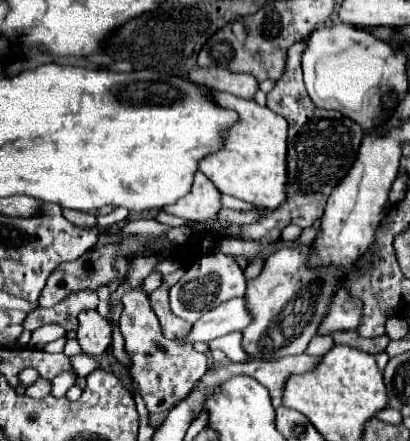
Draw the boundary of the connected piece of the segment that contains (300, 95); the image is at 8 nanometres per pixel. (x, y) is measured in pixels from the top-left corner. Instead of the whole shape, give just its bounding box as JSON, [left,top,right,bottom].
[241,41,363,243]

